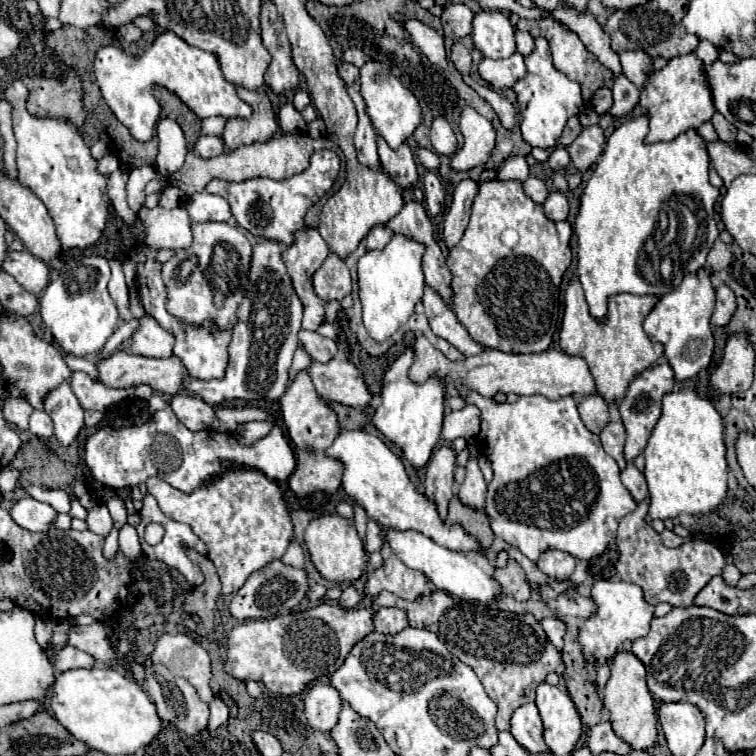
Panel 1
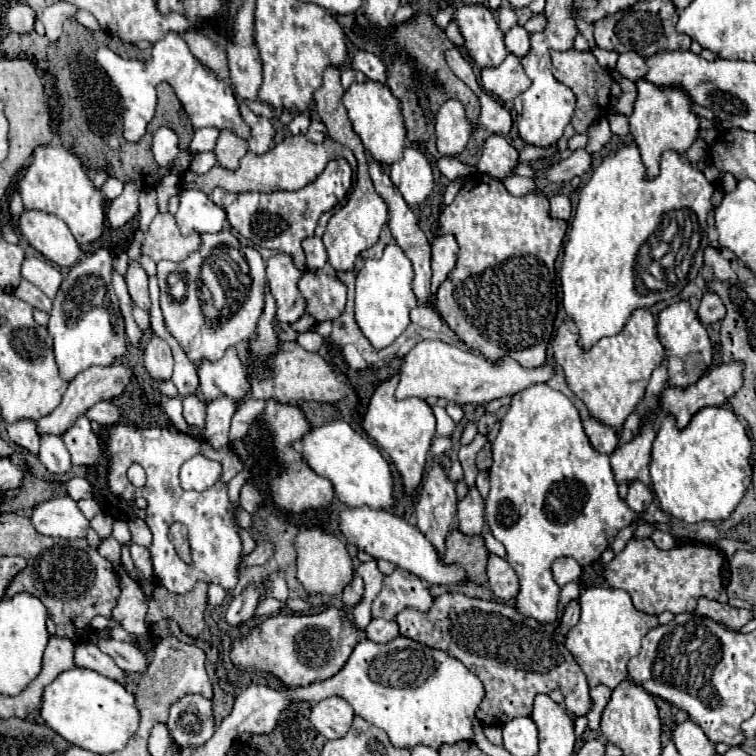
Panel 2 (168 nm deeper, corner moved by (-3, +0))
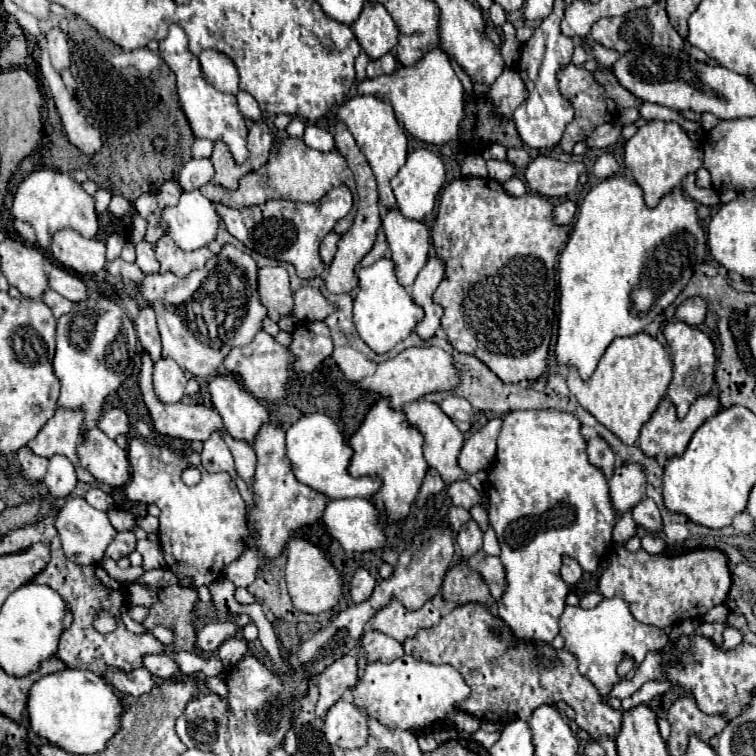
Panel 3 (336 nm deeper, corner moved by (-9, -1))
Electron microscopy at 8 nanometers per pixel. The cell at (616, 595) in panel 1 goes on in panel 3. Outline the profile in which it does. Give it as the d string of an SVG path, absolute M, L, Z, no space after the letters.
M604 597L592 609L566 607L560 617L560 633L566 641L564 647L578 657L580 673L594 683L600 695L610 695L612 687L622 681L616 669L624 657L630 657L634 667L638 667L648 651L664 649L668 645L666 631L636 621L628 609L628 603L620 597Z

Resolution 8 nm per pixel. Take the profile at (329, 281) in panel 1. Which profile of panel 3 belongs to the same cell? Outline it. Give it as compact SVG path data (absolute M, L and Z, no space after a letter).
M300 287L294 293L294 317L298 321L324 321L330 313L336 311L336 305L324 297L316 287Z

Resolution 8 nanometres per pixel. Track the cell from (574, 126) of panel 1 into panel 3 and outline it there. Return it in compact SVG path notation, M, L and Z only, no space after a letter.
M574 63L566 65L560 73L558 73L558 85L560 85L560 93L572 103L574 107L574 121L566 127L564 131L564 137L562 141L558 143L558 147L570 155L572 153L572 147L578 143L578 141L584 141L588 137L588 133L602 125L602 123L614 123L618 119L618 113L616 113L616 103L608 97L606 89L596 81L594 73L584 69L584 67L578 67Z

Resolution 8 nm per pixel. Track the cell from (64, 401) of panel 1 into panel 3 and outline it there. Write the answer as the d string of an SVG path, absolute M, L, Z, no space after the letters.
M98 427L88 429L76 447L80 465L92 473L98 481L120 487L128 481L128 457L126 451L108 439Z

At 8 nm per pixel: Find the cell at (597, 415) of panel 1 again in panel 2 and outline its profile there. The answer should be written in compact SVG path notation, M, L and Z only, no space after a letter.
M588 418L584 422L584 430L586 430L586 436L590 438L590 444L594 450L598 450L600 454L608 454L608 456L614 452L618 438L610 426L606 426L594 418Z

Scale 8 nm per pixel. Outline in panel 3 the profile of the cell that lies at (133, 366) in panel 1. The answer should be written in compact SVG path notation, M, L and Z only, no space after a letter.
M58 409L54 417L30 441L30 449L48 459L56 453L66 455L76 465L78 479L84 483L94 483L94 477L86 469L80 467L78 457L76 457L76 445L80 441L82 423L84 423L82 409Z

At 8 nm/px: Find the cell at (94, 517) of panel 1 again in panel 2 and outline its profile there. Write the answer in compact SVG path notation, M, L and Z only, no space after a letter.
M116 520L116 522L114 522L112 536L114 536L114 538L120 542L120 544L126 544L126 546L130 546L130 544L132 544L132 538L130 538L128 524L126 524L126 522L122 522L122 520Z

